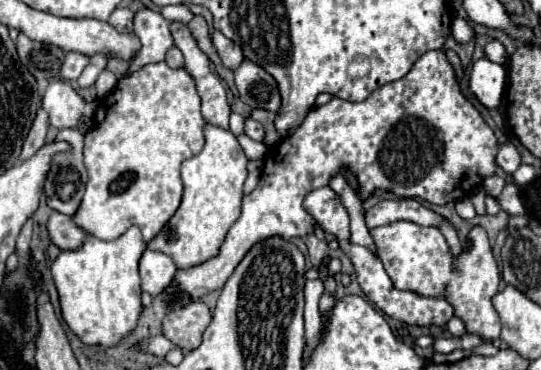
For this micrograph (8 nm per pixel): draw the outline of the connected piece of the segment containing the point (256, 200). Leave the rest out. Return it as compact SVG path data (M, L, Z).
M441 49L429 51L419 57L407 77L375 89L375 93L371 93L361 103L333 97L327 105L313 107L305 117L303 125L265 155L261 181L249 195L243 197L241 217L229 229L225 241L219 247L219 253L203 261L201 265L177 271L173 285L177 285L177 289L181 291L187 291L193 299L203 297L225 285L235 265L239 265L247 249L251 249L251 245L255 245L259 239L267 239L273 235L313 235L319 223L305 211L303 201L307 193L329 185L331 177L339 173L349 171L355 175L359 185L357 195L361 201L365 201L373 193L373 189L385 189L401 199L423 199L433 205L443 205L469 197L487 177L495 175L497 151L499 141L493 129L483 121L473 103L461 93L461 87L445 53L441 53Z

